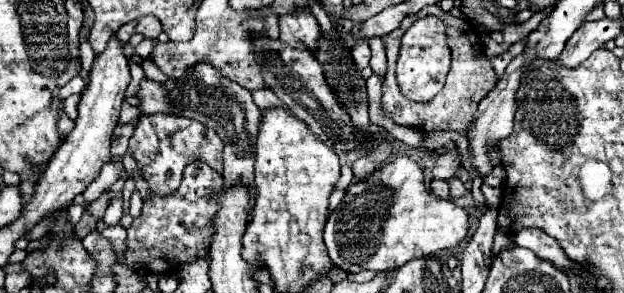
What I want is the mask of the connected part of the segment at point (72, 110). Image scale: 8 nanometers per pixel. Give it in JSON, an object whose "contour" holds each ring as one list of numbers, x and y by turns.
{"contour":[[73,94,63,100,64,112,71,120,75,120,75,116,77,116,77,104,79,104,79,101,79,94]]}

